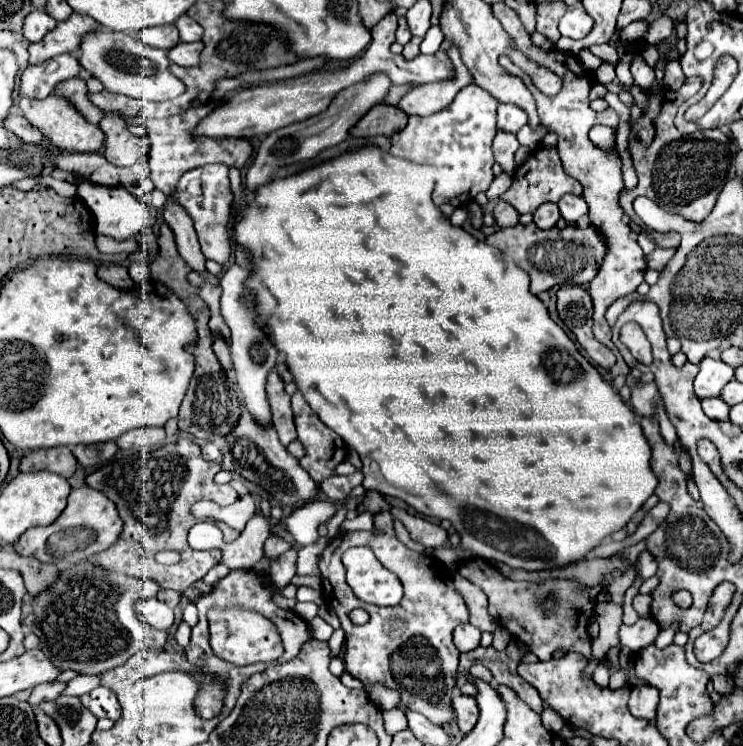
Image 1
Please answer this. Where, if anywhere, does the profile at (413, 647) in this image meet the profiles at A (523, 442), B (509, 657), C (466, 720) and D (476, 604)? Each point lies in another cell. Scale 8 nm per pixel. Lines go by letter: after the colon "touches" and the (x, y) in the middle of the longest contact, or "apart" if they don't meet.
A: touches (434, 557)
B: touches (458, 662)
C: touches (452, 706)
D: touches (460, 595)

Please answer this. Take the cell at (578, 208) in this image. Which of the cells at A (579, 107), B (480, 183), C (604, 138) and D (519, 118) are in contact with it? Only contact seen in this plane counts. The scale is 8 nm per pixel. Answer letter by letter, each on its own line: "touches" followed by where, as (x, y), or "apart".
A: touches (586, 203)
B: apart
C: apart
D: apart

